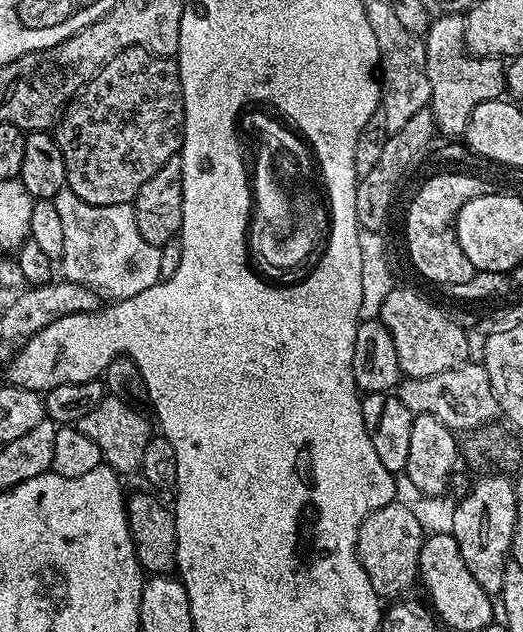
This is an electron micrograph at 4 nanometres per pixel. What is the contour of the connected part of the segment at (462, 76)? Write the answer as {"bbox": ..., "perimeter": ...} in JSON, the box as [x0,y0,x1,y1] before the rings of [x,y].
{"bbox":[424,18,506,136],"perimeter":[[[455,18],[438,22],[432,29],[433,32],[424,35],[424,39],[427,76],[431,80],[433,121],[440,133],[442,130],[445,134],[453,134],[449,136],[461,136],[464,135],[467,124],[471,120],[471,112],[475,112],[479,104],[487,104],[506,93],[506,67],[500,58],[474,61],[460,55],[461,22]]]}

